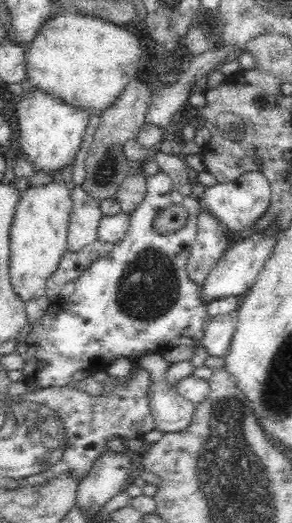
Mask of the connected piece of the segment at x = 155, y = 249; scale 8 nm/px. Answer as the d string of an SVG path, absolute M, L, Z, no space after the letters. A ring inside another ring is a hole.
M158 171L156 175L148 176L147 179L147 193L145 199L136 207L135 211L129 214L129 229L125 234L125 237L118 243L113 245L112 251L107 253L103 258L98 258L88 265L88 269L82 271L82 275L76 281L76 291L73 295L60 296L54 303L51 303L50 307L43 312L43 317L40 317L34 323L32 330L29 332L28 337L22 341L22 345L18 345L17 352L24 358L25 364L22 368L24 371L25 379L24 382L32 385L39 385L44 388L51 387L62 387L70 385L70 377L76 371L85 370L88 373L93 373L97 371L106 370L108 365L116 359L121 357L129 359L130 361L136 361L141 355L147 353L159 353L162 354L163 351L167 351L171 347L176 347L177 345L188 346L190 348L197 346L201 343L204 337L204 332L212 319L212 316L207 312L207 303L202 300L202 287L192 281L192 278L187 272L187 263L190 259L191 249L193 243L197 237L197 218L199 217L199 212L202 208L202 202L199 195L194 197L182 197L179 191L176 190L172 179L168 176L168 173ZM170 206L182 206L184 213L187 217L185 225L176 232L173 233L160 233L154 228L154 221L156 221L156 215Z

